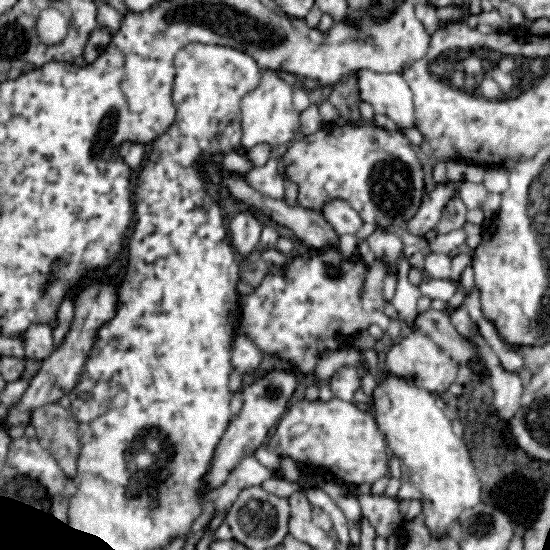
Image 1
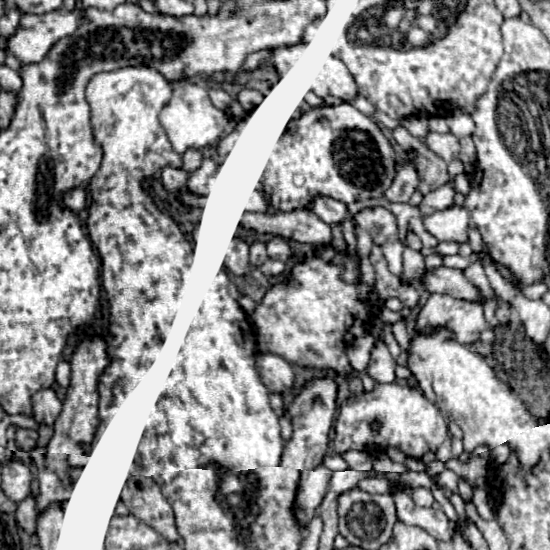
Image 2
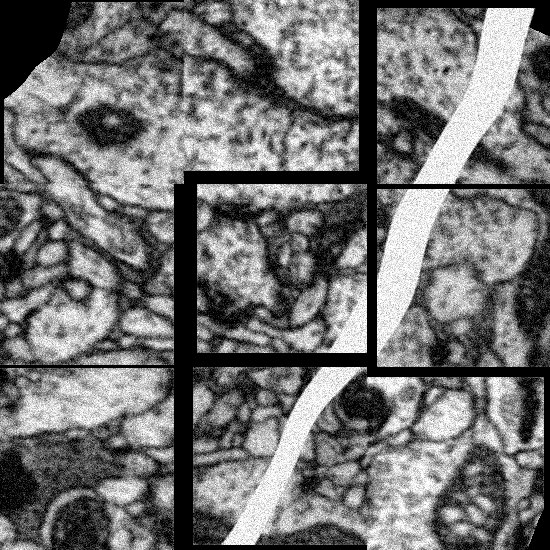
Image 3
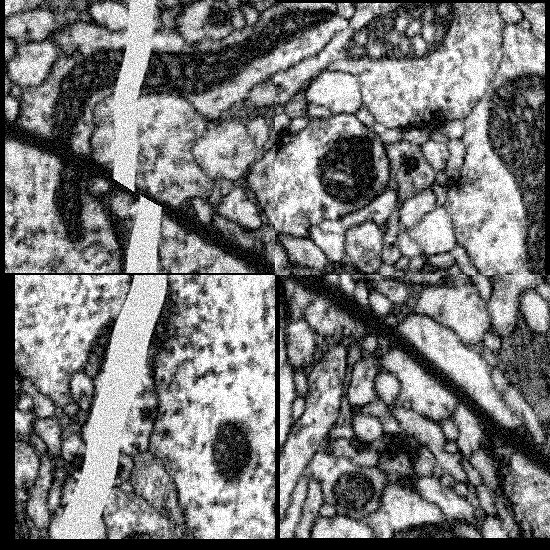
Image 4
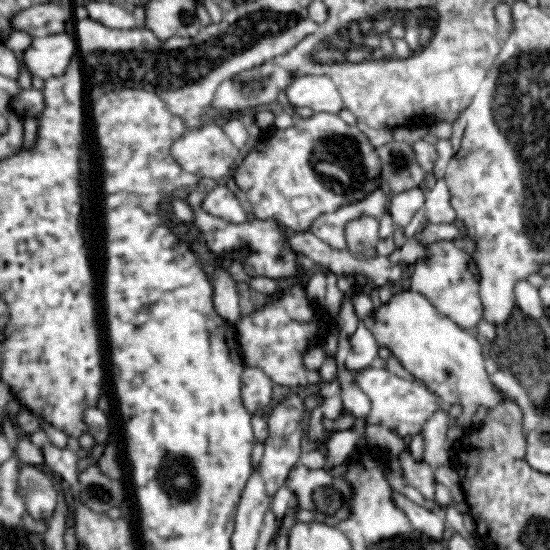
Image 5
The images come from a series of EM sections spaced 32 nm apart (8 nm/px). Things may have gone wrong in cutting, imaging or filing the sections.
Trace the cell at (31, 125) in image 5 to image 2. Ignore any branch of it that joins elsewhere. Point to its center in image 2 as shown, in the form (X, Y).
(5, 103)

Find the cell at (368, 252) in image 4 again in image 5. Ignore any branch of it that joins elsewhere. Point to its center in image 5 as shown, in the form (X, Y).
(361, 234)

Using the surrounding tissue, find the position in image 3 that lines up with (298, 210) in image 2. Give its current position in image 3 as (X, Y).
(328, 299)

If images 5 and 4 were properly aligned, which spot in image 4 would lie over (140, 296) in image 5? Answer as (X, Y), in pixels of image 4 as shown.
(190, 262)

